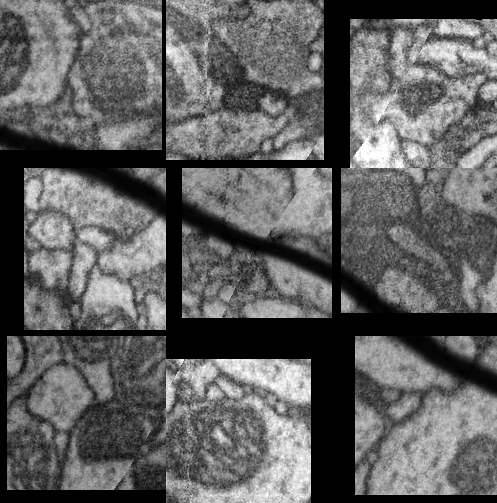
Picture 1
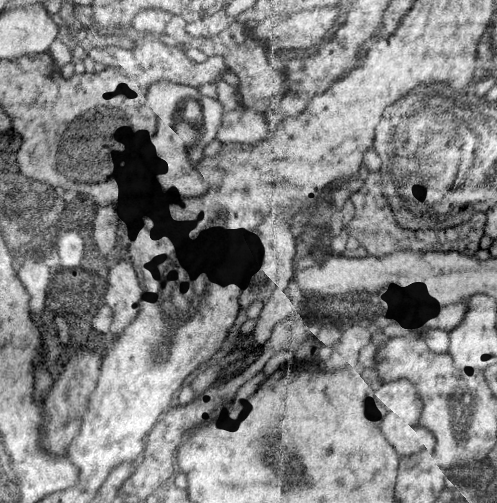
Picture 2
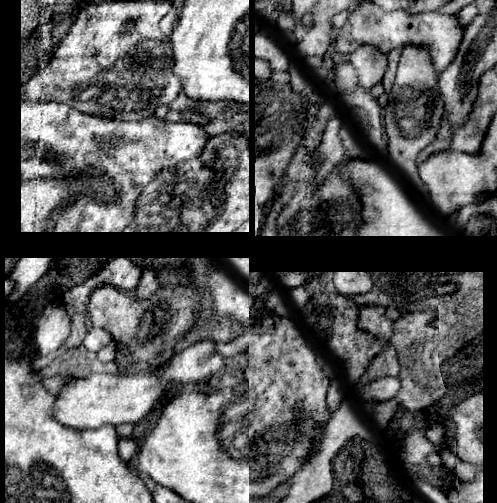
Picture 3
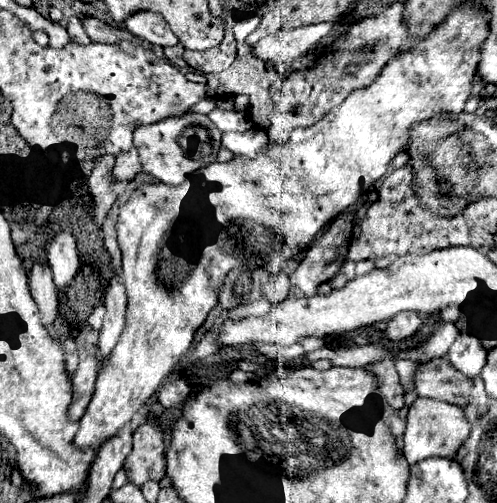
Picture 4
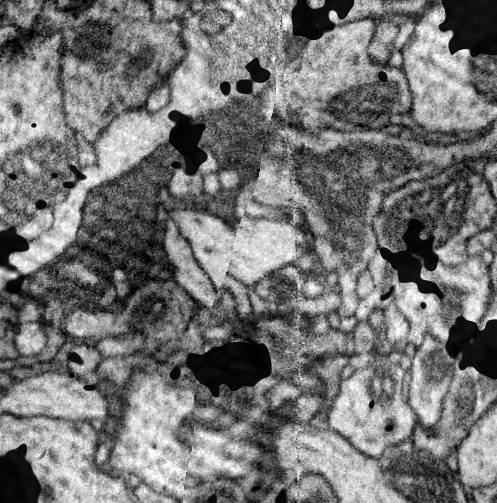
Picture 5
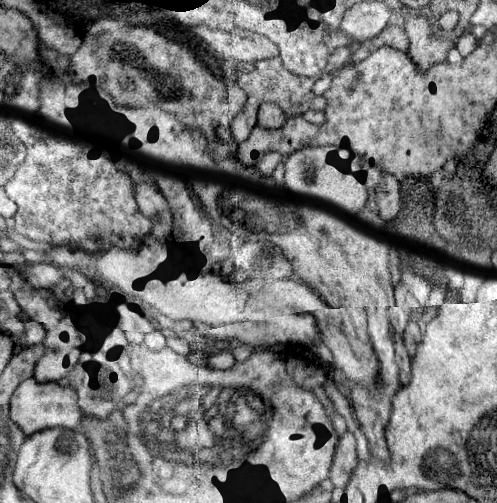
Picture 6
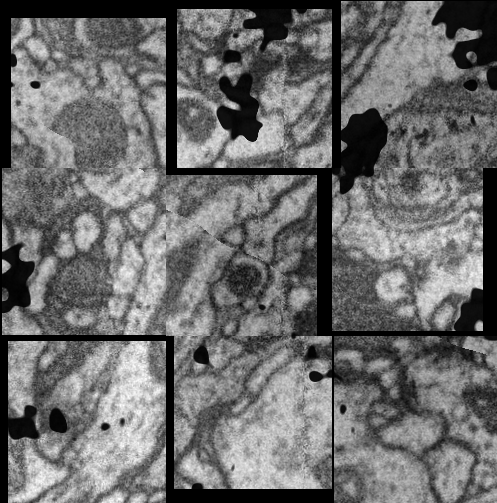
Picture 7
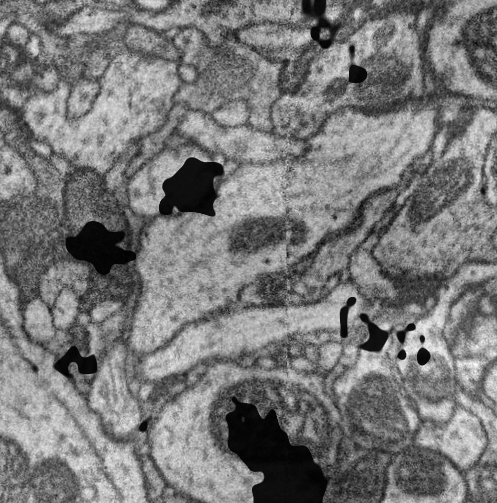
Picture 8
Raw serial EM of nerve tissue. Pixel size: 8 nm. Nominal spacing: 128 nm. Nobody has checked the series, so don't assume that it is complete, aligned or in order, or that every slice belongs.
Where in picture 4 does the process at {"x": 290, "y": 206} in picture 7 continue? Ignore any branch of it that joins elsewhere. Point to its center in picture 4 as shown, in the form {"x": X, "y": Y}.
{"x": 277, "y": 291}

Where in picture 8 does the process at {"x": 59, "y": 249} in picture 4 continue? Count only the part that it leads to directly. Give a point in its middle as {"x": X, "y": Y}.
{"x": 65, "y": 313}

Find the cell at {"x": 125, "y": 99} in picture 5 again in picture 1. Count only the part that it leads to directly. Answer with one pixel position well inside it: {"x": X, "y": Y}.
{"x": 422, "y": 105}

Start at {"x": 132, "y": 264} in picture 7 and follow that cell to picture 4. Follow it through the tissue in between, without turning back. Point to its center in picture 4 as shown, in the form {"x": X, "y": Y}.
{"x": 114, "y": 325}

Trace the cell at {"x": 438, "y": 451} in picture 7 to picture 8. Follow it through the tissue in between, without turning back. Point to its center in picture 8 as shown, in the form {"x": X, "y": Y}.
{"x": 425, "y": 490}

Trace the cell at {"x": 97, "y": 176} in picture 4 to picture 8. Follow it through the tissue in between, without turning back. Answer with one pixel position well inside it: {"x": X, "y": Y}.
{"x": 113, "y": 179}

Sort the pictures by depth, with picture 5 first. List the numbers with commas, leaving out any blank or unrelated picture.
5, 3, 1, 8, 6, 4, 2, 7

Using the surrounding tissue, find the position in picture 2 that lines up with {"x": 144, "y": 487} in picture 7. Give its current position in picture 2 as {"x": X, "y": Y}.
{"x": 128, "y": 493}

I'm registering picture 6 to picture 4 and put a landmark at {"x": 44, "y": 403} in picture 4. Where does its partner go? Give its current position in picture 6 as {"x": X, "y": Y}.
{"x": 441, "y": 380}

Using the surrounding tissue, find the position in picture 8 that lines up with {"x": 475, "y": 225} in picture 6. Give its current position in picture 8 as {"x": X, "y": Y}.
{"x": 25, "y": 222}

